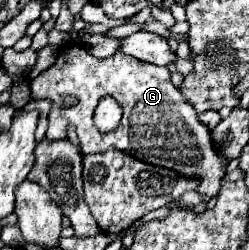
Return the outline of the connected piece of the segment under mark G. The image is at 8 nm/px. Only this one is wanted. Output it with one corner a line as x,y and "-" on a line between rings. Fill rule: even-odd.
68,45
60,51
56,63
50,69
30,81
30,89
32,99
48,97
54,101
50,111
50,127
46,133
48,139
56,141
66,137
66,125
72,123
76,127
84,155
100,153
114,145
140,161
172,169
182,177
200,177
196,191
204,203
218,197
228,161
224,161
224,157
212,149
210,129
200,123
194,107
184,101
184,95
172,85
168,67
142,63
120,51
110,59
96,59
82,47
-
66,95
78,97
78,105
62,107
62,99
-
102,95
112,95
122,107
122,121
110,133
100,133
92,121
94,109

